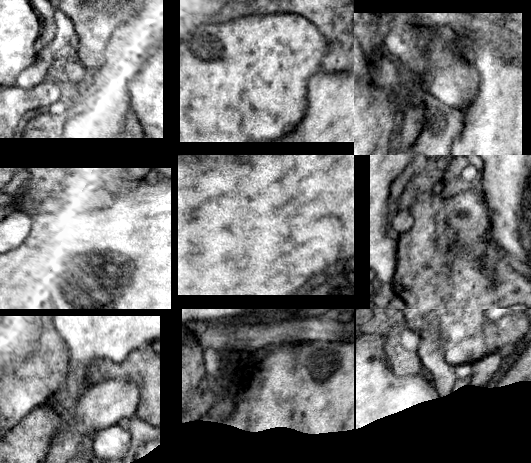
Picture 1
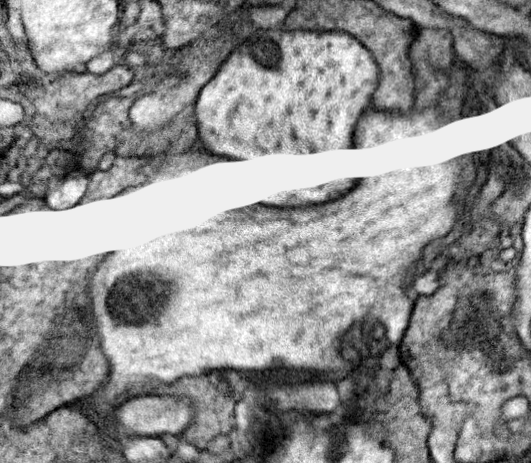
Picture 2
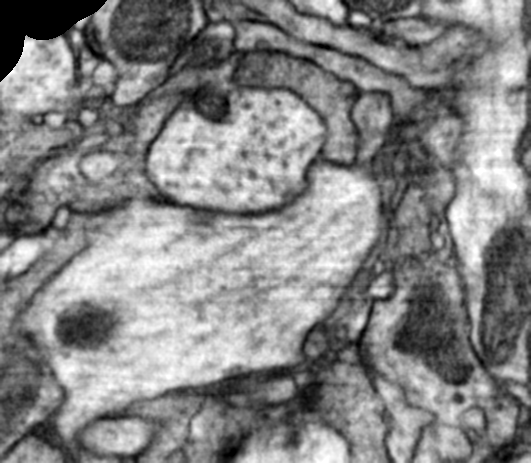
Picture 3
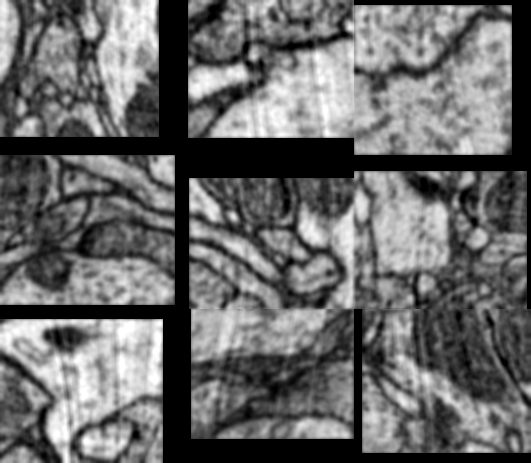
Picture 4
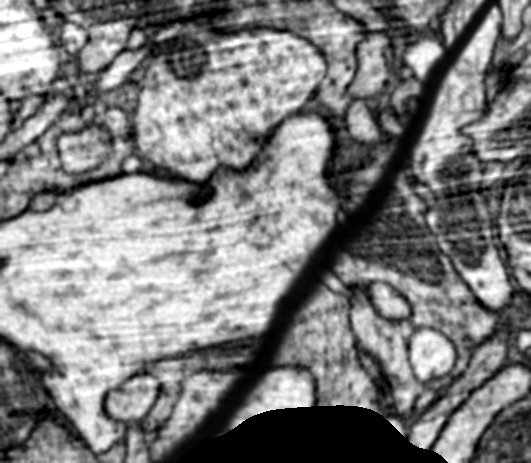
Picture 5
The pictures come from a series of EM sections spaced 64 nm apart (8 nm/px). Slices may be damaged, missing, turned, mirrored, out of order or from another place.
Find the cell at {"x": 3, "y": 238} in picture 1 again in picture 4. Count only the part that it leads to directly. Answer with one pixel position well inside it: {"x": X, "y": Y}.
{"x": 347, "y": 131}

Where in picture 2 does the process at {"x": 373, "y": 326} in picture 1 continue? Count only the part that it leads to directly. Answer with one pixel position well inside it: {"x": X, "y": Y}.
{"x": 404, "y": 386}

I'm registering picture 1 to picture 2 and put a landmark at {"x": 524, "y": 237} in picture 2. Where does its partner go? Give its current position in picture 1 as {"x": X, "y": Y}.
{"x": 481, "y": 155}

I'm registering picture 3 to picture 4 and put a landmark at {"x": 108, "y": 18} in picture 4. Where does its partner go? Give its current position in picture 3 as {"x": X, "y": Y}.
{"x": 458, "y": 172}

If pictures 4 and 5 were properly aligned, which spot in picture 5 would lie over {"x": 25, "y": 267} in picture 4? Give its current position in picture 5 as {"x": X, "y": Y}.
{"x": 160, "y": 59}

